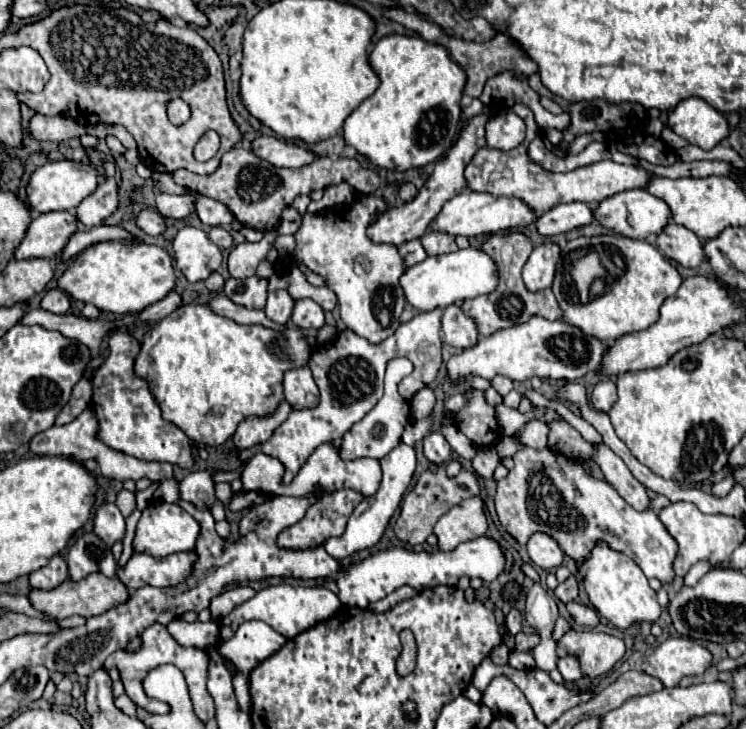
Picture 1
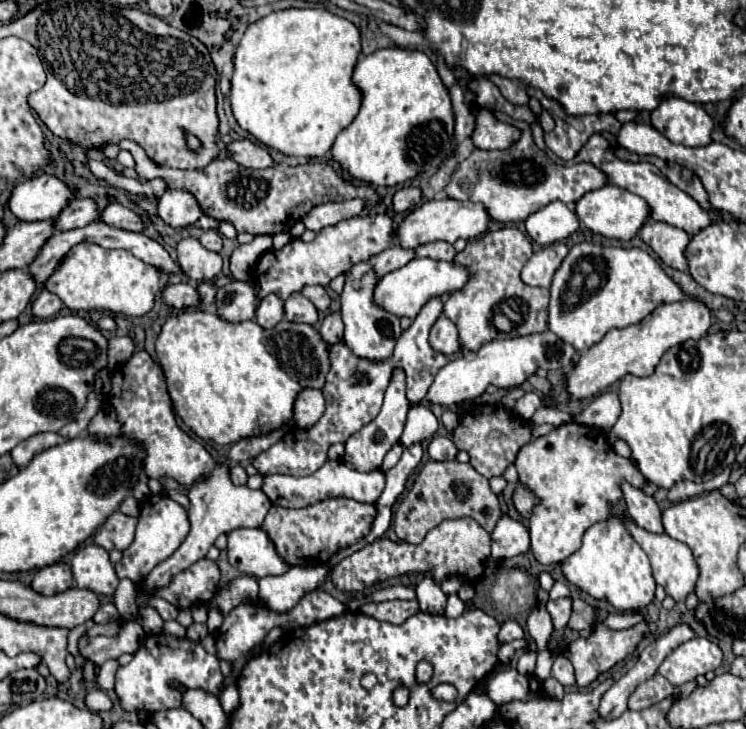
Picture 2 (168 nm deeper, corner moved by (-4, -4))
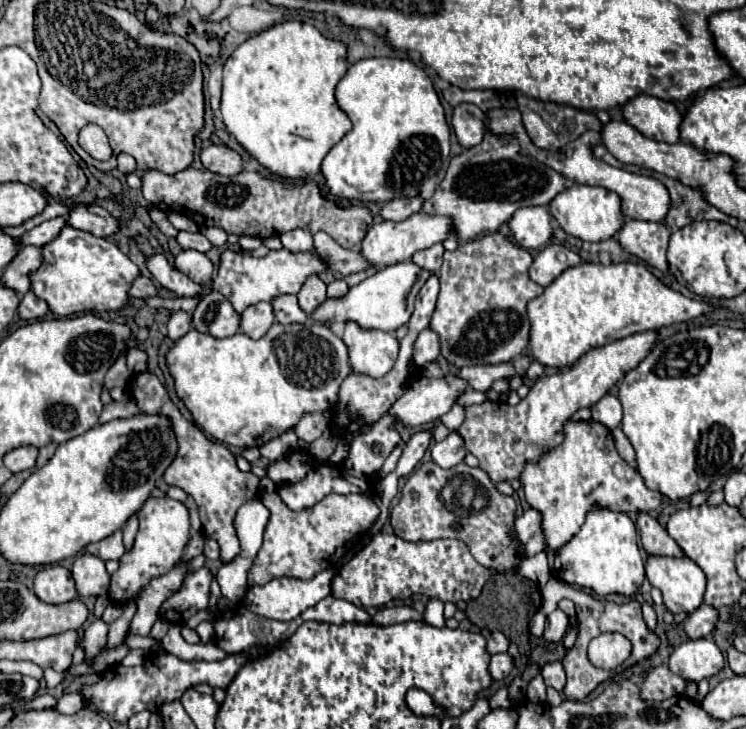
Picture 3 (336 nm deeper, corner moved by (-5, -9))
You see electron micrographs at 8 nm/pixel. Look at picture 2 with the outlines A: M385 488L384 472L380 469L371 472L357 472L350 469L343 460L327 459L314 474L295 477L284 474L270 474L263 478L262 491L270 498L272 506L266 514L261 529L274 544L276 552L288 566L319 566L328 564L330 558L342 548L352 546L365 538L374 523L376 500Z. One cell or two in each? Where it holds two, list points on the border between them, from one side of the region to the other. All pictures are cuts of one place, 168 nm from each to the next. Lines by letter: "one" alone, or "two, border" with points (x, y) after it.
A: two, border (374, 504), (339, 496), (327, 497), (303, 507), (273, 505)

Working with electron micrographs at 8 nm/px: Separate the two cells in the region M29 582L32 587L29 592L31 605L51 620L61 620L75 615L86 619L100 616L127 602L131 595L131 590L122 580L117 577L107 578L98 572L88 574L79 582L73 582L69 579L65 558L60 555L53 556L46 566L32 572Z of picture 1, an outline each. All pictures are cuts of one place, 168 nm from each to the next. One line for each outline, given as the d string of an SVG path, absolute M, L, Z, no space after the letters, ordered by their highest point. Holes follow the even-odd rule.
M60 555L53 556L46 566L35 570L29 575L32 589L54 590L62 582L69 580L68 568L65 558Z
M98 572L88 574L79 582L73 582L71 579L65 580L54 590L31 589L29 592L30 603L34 609L46 614L46 617L51 620L61 620L75 615L83 616L86 619L100 616L127 602L130 595L131 590L122 580L117 577L107 578Z

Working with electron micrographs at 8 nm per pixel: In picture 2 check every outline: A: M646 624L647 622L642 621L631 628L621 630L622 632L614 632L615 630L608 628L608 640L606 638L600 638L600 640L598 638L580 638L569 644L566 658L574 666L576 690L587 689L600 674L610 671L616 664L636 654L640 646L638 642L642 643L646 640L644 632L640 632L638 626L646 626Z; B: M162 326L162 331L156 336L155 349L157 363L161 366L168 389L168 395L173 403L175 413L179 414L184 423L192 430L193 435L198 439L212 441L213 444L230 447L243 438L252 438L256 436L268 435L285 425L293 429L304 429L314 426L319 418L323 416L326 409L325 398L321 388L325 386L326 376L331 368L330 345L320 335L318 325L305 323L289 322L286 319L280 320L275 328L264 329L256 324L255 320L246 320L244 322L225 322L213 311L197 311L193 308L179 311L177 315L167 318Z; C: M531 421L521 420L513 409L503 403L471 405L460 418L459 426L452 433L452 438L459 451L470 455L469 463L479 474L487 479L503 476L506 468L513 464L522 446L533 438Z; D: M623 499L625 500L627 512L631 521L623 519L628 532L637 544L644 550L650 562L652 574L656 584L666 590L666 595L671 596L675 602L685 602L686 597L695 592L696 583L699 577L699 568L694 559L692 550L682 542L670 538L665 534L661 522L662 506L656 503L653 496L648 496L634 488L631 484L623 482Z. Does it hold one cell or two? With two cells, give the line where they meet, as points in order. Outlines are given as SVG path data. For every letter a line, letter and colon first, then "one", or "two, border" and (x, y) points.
A: one
B: two, border (320, 390), (307, 388), (295, 398), (292, 416), (288, 424)
C: one
D: two, border (631, 521), (654, 533), (664, 533)

